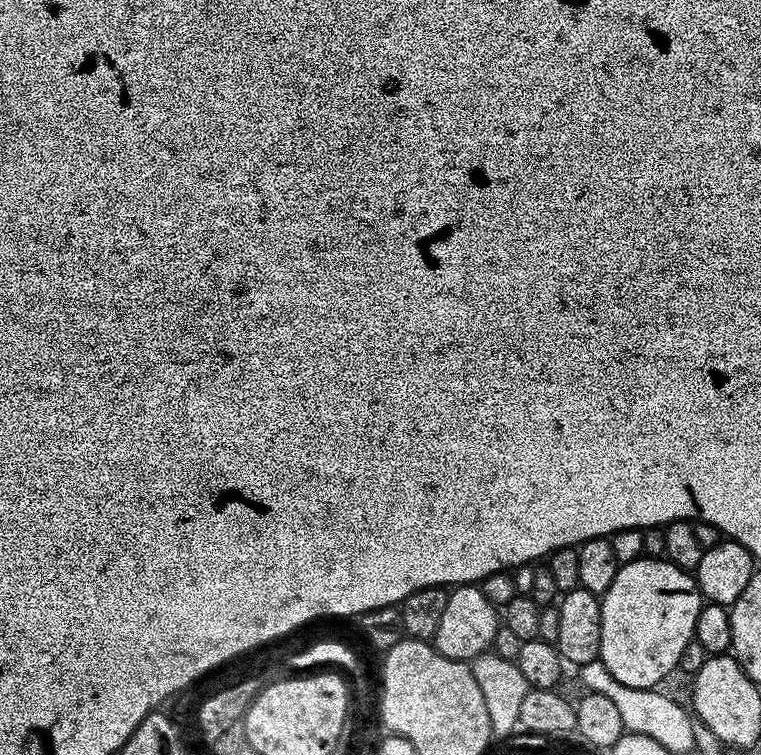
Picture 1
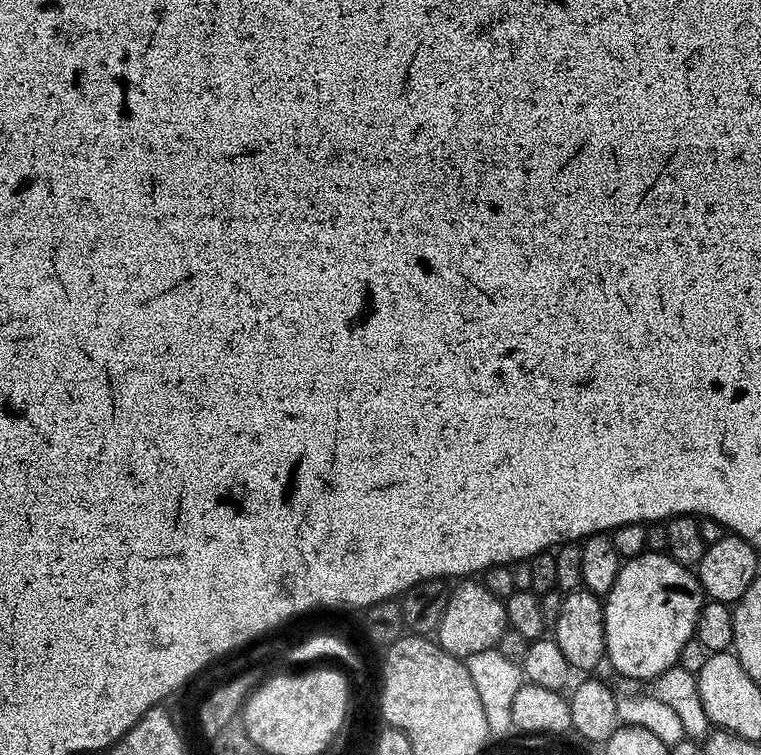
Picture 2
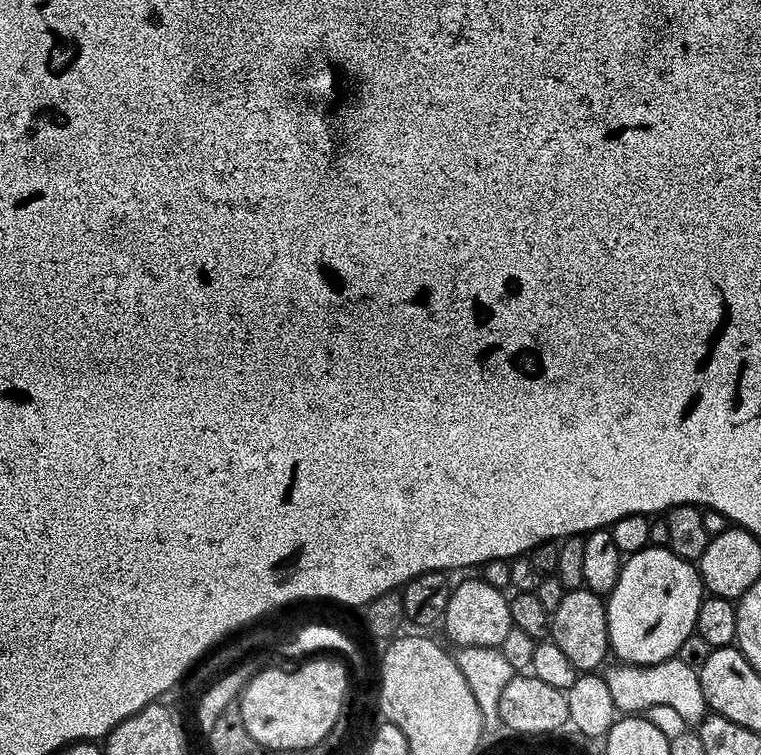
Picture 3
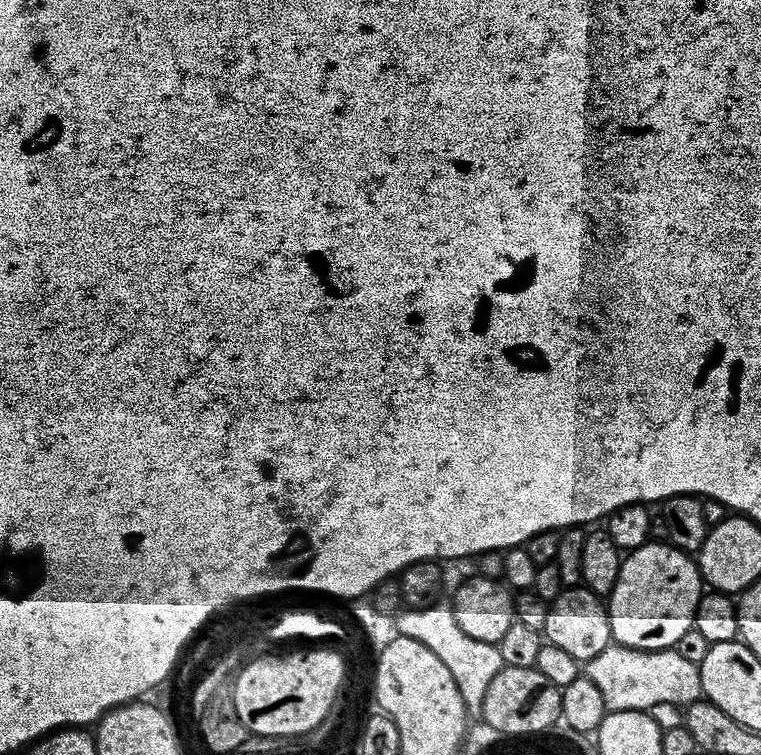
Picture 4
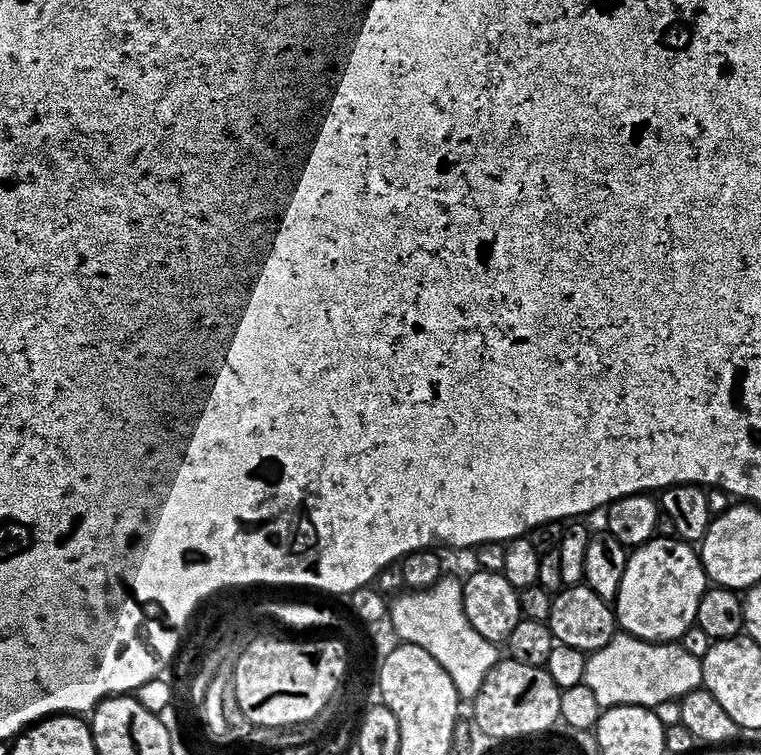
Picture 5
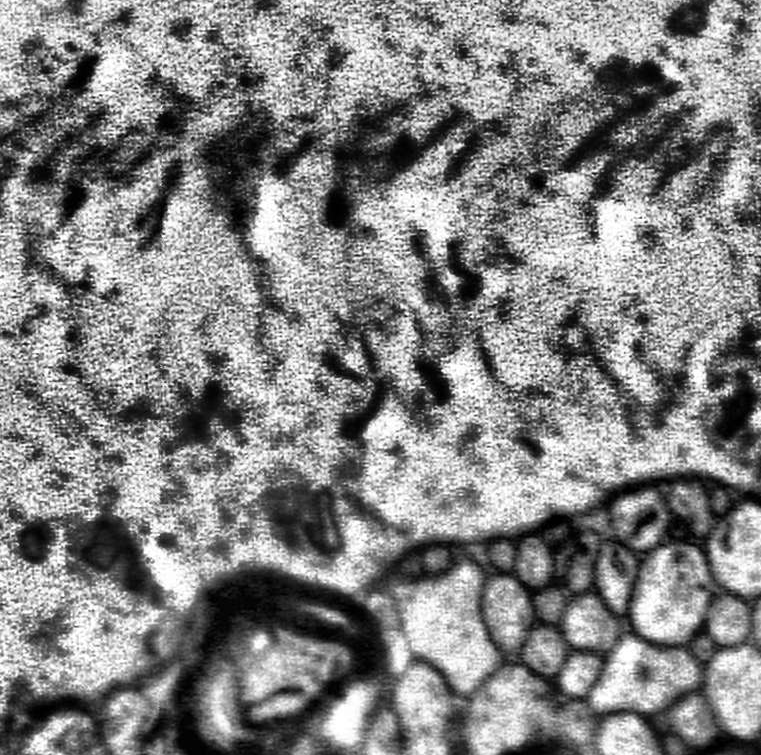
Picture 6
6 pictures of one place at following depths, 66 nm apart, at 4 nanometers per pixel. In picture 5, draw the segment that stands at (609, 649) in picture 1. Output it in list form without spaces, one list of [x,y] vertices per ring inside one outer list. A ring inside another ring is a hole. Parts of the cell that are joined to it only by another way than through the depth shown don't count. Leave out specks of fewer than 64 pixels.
[[[656,536],[651,540],[647,540],[641,544],[639,548],[635,549],[634,554],[627,557],[623,573],[620,577],[620,591],[614,601],[616,607],[616,616],[620,619],[619,627],[627,632],[630,636],[637,636],[640,640],[647,640],[649,642],[676,642],[681,639],[681,636],[689,627],[695,625],[696,611],[698,610],[698,602],[702,598],[704,589],[709,587],[710,581],[708,575],[704,573],[704,563],[700,561],[700,553],[689,541],[682,540],[676,536]]]

